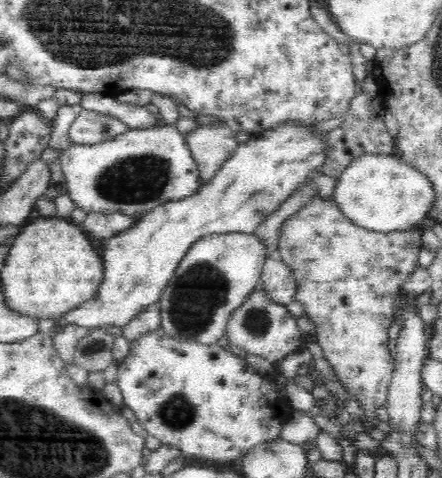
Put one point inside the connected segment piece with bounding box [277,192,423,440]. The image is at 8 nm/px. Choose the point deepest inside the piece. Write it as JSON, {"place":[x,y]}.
{"place":[350,281]}

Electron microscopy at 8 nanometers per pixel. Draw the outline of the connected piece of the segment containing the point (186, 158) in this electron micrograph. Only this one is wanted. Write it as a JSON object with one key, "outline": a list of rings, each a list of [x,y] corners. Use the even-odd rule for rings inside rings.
{"outline":[[[159,117],[158,119],[160,119],[160,122],[154,123],[152,126],[137,129],[126,129],[124,132],[113,136],[111,139],[103,140],[98,144],[71,144],[68,147],[68,150],[62,151],[59,161],[65,177],[67,194],[74,202],[74,205],[78,206],[78,208],[82,209],[86,213],[106,212],[107,214],[112,214],[112,212],[120,212],[128,216],[132,216],[132,214],[145,215],[146,213],[150,212],[150,210],[154,210],[156,206],[162,205],[164,202],[178,200],[184,198],[185,196],[191,195],[192,193],[195,193],[202,185],[204,185],[199,182],[197,172],[195,171],[195,164],[193,163],[188,147],[185,146],[183,134],[175,127],[175,125],[166,124],[166,122],[161,119],[161,117]]]}

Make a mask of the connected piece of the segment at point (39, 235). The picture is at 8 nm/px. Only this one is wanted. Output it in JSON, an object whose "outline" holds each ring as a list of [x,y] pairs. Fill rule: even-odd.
{"outline":[[[59,217],[23,223],[2,270],[2,285],[10,307],[20,314],[54,319],[94,298],[104,281],[105,267],[96,242],[81,226]]]}

